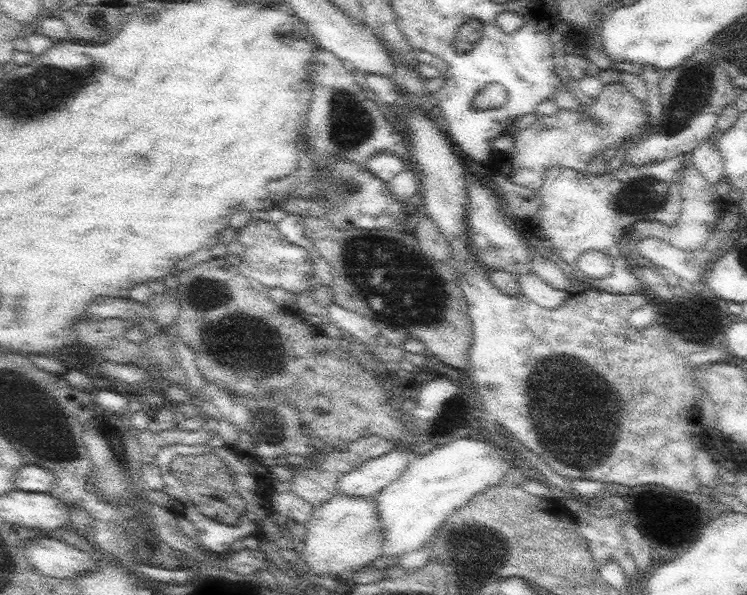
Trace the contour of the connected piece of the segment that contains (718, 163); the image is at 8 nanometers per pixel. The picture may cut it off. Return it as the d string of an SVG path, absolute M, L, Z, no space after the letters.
M706 139L693 151L693 164L704 175L704 178L714 186L724 178L724 159L718 148L718 139Z

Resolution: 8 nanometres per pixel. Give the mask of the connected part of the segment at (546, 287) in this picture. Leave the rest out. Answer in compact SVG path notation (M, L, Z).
M534 271L520 273L518 282L524 293L530 300L547 309L555 309L564 304L571 296L570 290L556 290L552 285L544 282Z

